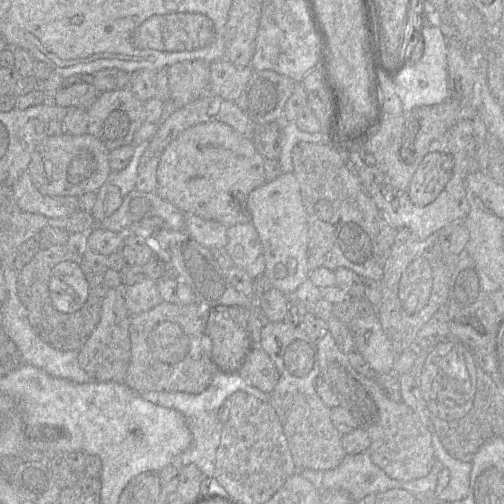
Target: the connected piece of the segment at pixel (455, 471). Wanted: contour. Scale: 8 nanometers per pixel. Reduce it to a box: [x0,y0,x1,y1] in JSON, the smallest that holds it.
[432,433,472,502]

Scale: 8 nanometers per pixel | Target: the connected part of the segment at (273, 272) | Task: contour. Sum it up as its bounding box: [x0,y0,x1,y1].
[247,173,311,296]

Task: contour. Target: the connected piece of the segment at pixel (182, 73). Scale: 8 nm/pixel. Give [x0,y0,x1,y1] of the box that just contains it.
[167,60,210,108]

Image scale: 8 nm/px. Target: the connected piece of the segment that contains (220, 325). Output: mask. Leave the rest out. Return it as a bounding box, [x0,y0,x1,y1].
[206,312,247,370]

